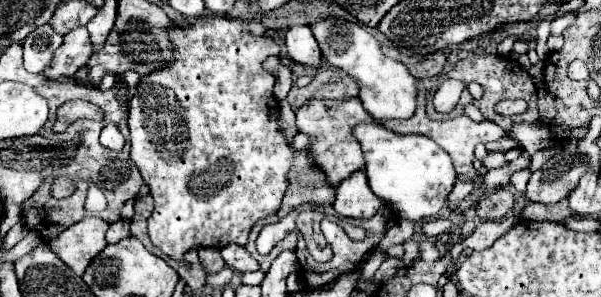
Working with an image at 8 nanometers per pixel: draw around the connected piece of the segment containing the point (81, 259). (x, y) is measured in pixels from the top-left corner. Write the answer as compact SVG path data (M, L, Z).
M85 216L77 224L59 232L57 238L49 240L47 244L77 276L81 276L89 262L107 246L107 228L107 220L99 216Z

